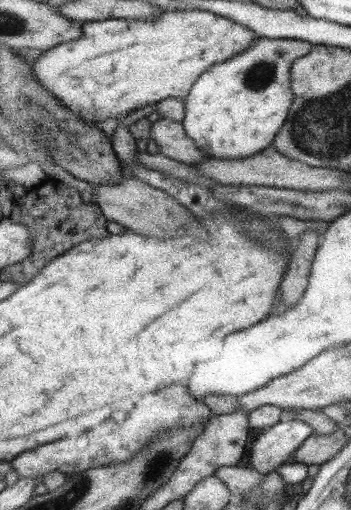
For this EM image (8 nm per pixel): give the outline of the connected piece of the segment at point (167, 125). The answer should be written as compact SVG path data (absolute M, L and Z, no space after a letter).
M160 118L152 125L148 141L154 140L160 154L186 164L198 164L209 156L203 153L184 130L181 122Z

